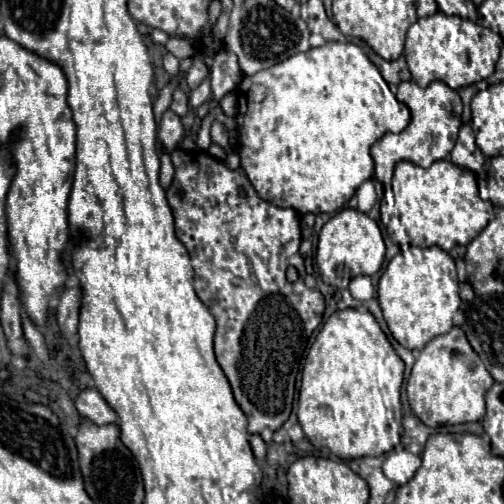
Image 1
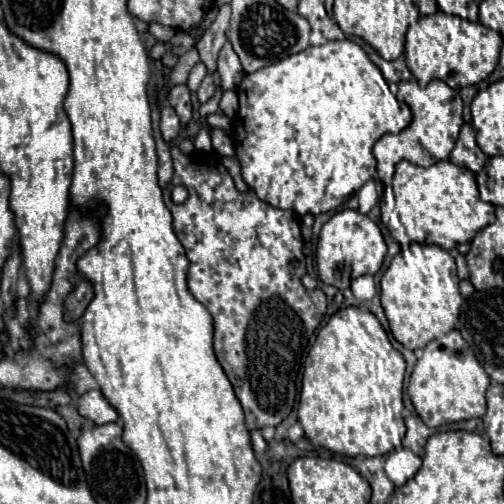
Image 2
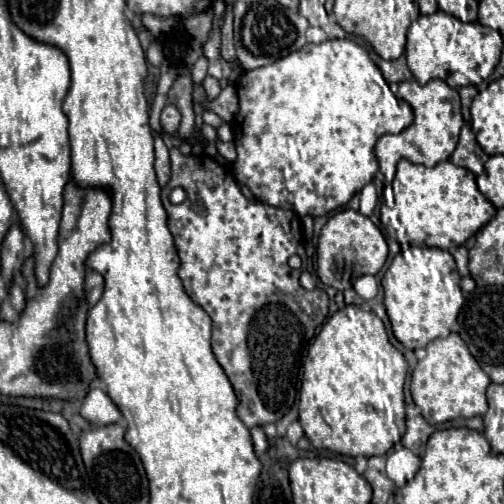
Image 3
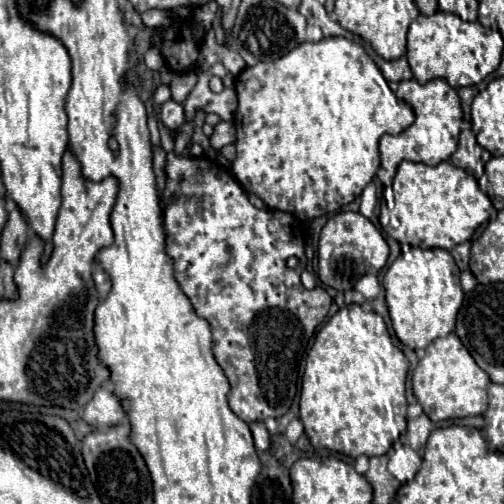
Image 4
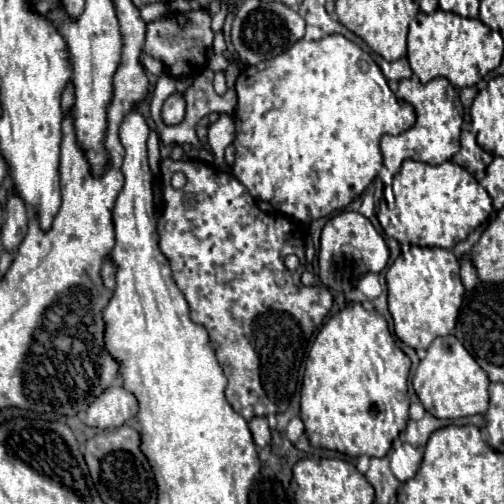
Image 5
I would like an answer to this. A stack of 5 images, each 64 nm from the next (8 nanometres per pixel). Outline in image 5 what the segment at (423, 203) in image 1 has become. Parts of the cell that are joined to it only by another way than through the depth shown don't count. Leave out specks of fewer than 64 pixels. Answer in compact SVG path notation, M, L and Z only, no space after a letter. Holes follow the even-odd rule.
M406 160L400 172L394 176L391 186L384 189L383 197L378 204L377 219L386 236L392 237L400 244L410 246L440 246L452 250L458 242L466 240L470 232L474 232L493 212L492 200L488 192L476 182L476 178L460 168L454 162L444 162L438 166L430 166L416 160Z

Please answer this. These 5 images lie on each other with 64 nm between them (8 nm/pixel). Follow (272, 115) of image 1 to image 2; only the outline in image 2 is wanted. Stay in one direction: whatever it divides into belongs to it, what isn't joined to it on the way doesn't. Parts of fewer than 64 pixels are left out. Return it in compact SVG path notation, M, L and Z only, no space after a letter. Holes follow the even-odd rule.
M334 40L270 64L254 74L246 74L236 88L240 110L232 126L236 156L242 166L244 182L260 196L260 200L290 208L304 214L322 214L338 210L376 174L376 158L372 146L388 132L404 130L412 112L390 92L382 72L372 64L366 52L350 40Z

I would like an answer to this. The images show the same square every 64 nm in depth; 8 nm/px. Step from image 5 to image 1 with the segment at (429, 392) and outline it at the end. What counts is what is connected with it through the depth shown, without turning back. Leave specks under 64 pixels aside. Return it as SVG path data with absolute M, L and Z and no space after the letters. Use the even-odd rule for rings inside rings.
M454 326L450 332L436 336L424 346L414 362L412 374L406 384L408 404L414 414L430 428L440 424L464 424L482 420L486 414L484 394L494 384L490 372L484 368L480 356L468 344L464 330Z

